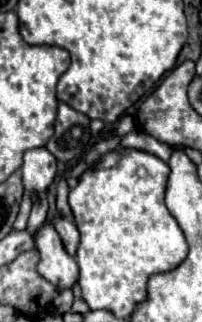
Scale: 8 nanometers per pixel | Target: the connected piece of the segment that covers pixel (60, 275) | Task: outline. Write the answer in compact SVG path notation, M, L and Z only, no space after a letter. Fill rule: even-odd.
M46 222L38 228L36 248L40 252L38 274L60 288L72 288L72 284L78 280L78 264L64 250L62 240L52 222Z

